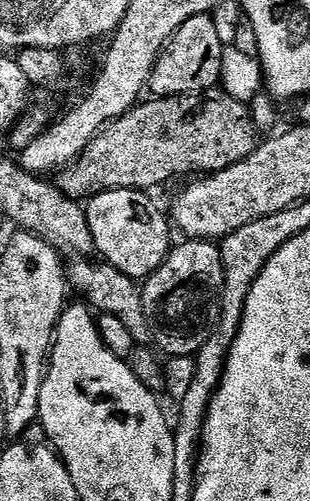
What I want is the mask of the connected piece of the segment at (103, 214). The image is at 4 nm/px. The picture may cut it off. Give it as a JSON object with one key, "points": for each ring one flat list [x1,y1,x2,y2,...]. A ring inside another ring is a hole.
{"points":[[111,190,93,197,88,201,85,213,87,214,87,226,91,230,93,247,99,253,102,252,104,259,123,274,132,278,147,278,165,261,169,254,171,241,171,224,163,213,157,209,157,204,152,200,149,192,136,192,135,190]]}

